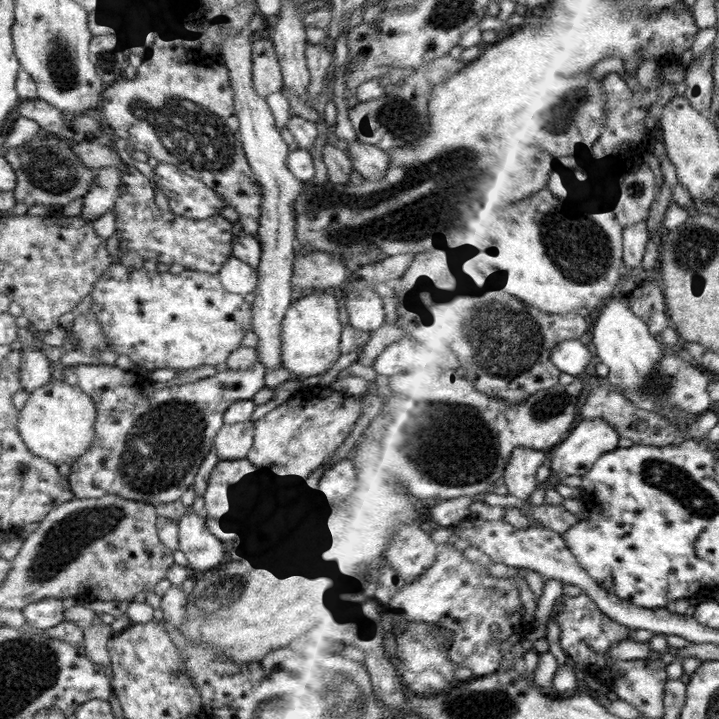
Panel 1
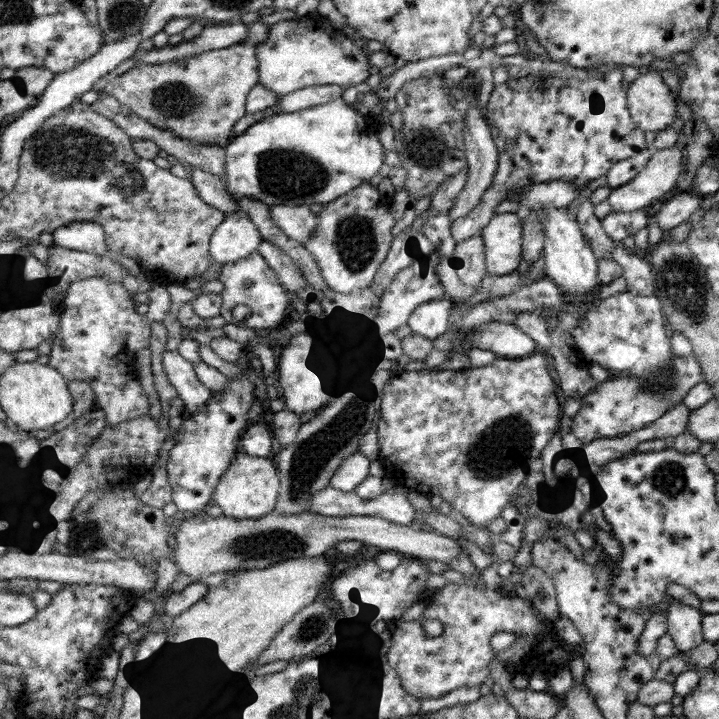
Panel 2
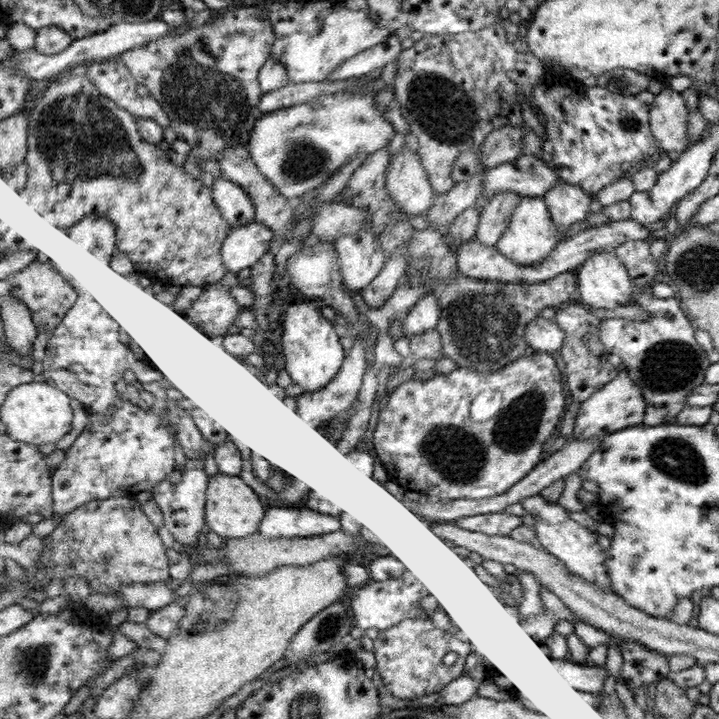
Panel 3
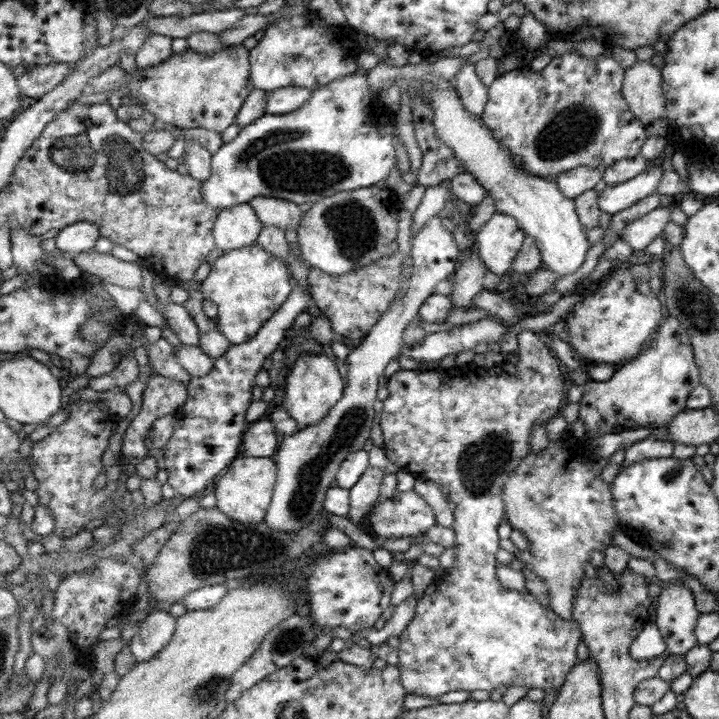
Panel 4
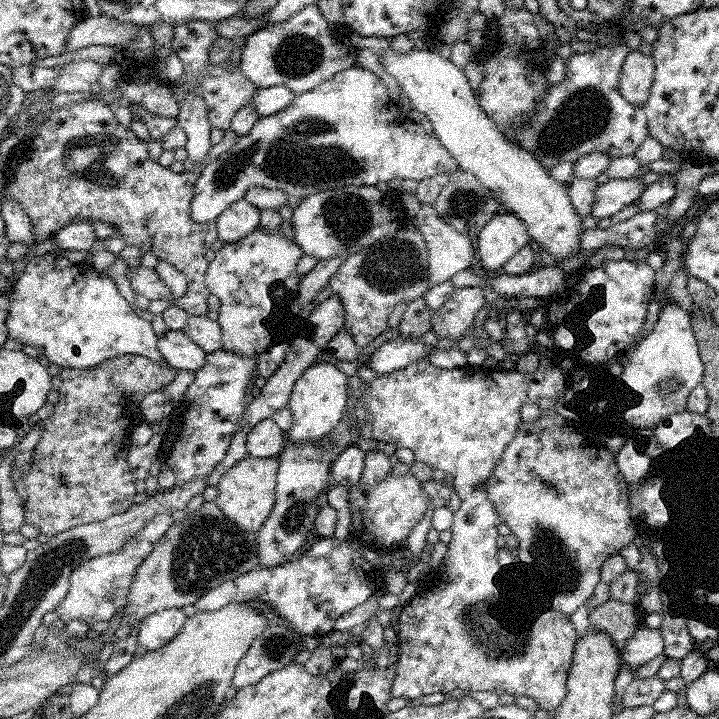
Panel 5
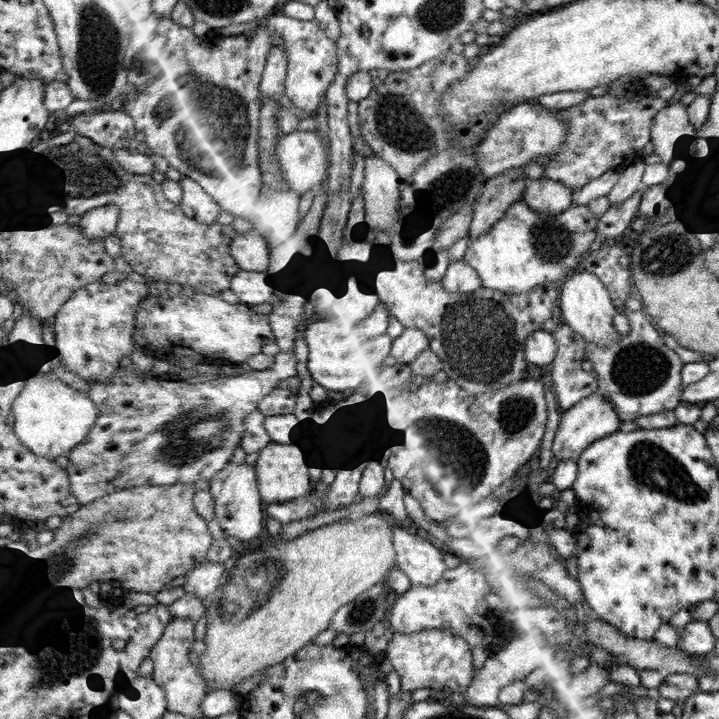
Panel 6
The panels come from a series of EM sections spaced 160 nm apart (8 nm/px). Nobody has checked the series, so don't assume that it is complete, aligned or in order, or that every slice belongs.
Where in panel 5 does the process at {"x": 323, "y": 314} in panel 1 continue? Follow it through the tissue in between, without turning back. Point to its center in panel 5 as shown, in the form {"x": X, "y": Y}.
{"x": 320, "y": 399}

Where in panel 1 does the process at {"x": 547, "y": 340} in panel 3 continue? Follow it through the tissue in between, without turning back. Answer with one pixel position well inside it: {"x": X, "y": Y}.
{"x": 572, "y": 358}

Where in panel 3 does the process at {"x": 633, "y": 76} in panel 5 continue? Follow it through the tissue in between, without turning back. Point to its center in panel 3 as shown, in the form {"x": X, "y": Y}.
{"x": 669, "y": 116}

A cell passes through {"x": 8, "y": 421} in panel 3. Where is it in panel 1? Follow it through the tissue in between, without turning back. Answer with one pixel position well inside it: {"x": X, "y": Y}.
{"x": 60, "y": 423}

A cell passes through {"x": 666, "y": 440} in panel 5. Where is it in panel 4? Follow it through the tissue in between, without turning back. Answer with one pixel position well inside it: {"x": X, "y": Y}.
{"x": 692, "y": 428}

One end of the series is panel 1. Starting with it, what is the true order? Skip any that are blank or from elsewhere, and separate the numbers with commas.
1, 6, 3, 2, 4, 5

